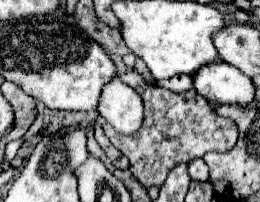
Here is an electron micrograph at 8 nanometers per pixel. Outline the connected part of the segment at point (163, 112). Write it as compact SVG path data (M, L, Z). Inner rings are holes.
M129 70L119 76L125 84L129 84L135 92L141 94L145 104L145 120L139 132L131 136L121 136L109 124L103 126L105 136L111 144L129 158L131 174L145 186L161 186L165 182L167 172L181 162L189 162L193 158L201 158L207 152L227 152L237 142L237 126L227 120L219 118L209 102L199 96L199 92L171 92L157 84L149 84L139 72Z

